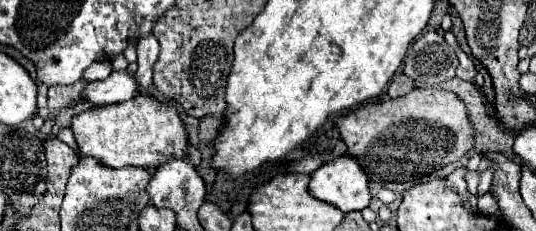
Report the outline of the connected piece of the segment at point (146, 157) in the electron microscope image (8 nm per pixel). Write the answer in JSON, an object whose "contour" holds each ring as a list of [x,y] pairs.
{"contour":[[[138,94],[128,102],[104,108],[90,108],[74,116],[72,132],[82,156],[94,156],[110,168],[142,166],[154,170],[170,158],[186,158],[188,154],[188,132],[176,108],[150,94]]]}

